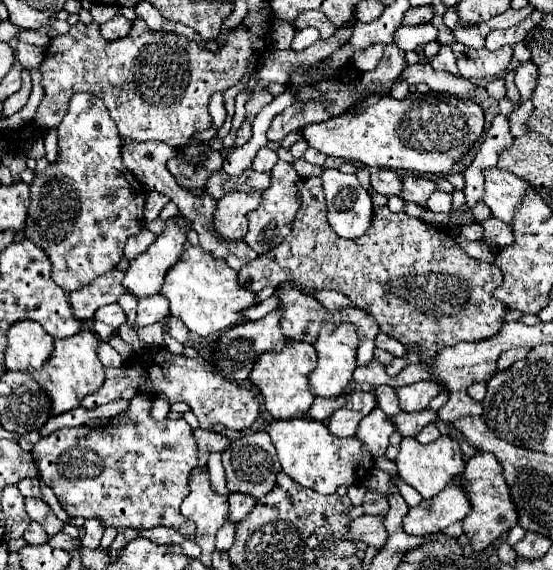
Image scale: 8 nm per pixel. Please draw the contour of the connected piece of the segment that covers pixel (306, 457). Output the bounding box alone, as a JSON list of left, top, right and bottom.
[261,420,373,494]

